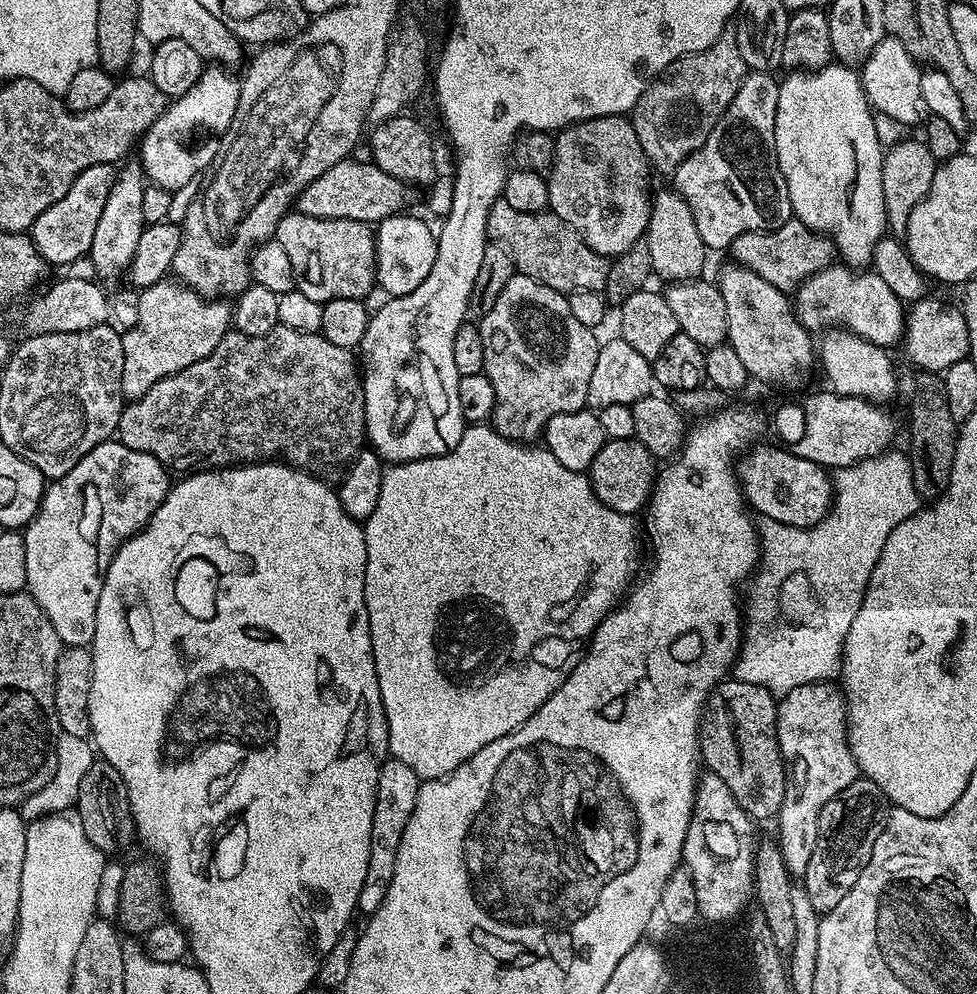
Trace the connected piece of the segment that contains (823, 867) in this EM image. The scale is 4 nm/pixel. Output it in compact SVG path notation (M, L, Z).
M867 778L850 782L842 794L822 806L822 814L818 818L818 842L814 842L810 866L806 866L806 874L802 877L802 887L816 912L823 914L834 910L834 906L850 894L854 882L858 882L858 874L862 874L862 870L866 870L866 862L870 862L874 842L878 842L878 834L882 834L886 826L889 811L888 799L880 787Z

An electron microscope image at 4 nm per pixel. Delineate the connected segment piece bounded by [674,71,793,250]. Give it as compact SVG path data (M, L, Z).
M749 71L738 86L738 94L734 94L734 102L730 102L722 118L718 118L706 142L676 167L675 191L680 193L686 206L690 206L690 214L694 214L694 226L698 226L698 234L702 234L705 249L727 249L734 238L738 238L738 234L772 232L793 219L790 194L776 161L774 146L774 118L778 110L779 89L780 80L773 73Z

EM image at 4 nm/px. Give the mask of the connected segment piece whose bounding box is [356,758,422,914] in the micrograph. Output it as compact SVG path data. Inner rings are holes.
M391 758L385 760L378 774L378 786L374 798L374 822L370 826L370 862L366 866L366 879L362 882L362 894L358 894L357 909L371 914L382 906L386 890L390 890L390 878L394 878L394 862L398 862L398 846L402 844L402 834L410 814L414 812L414 802L418 800L421 779L406 762Z

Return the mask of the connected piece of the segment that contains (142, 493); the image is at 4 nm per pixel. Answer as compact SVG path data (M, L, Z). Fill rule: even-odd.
M110 439L94 446L86 458L62 478L51 481L44 489L36 517L23 529L26 542L27 591L42 606L50 626L58 633L61 645L88 648L96 629L96 607L102 594L102 582L114 554L135 532L141 532L150 518L168 497L170 473L168 469L145 452L130 450L130 446Z

